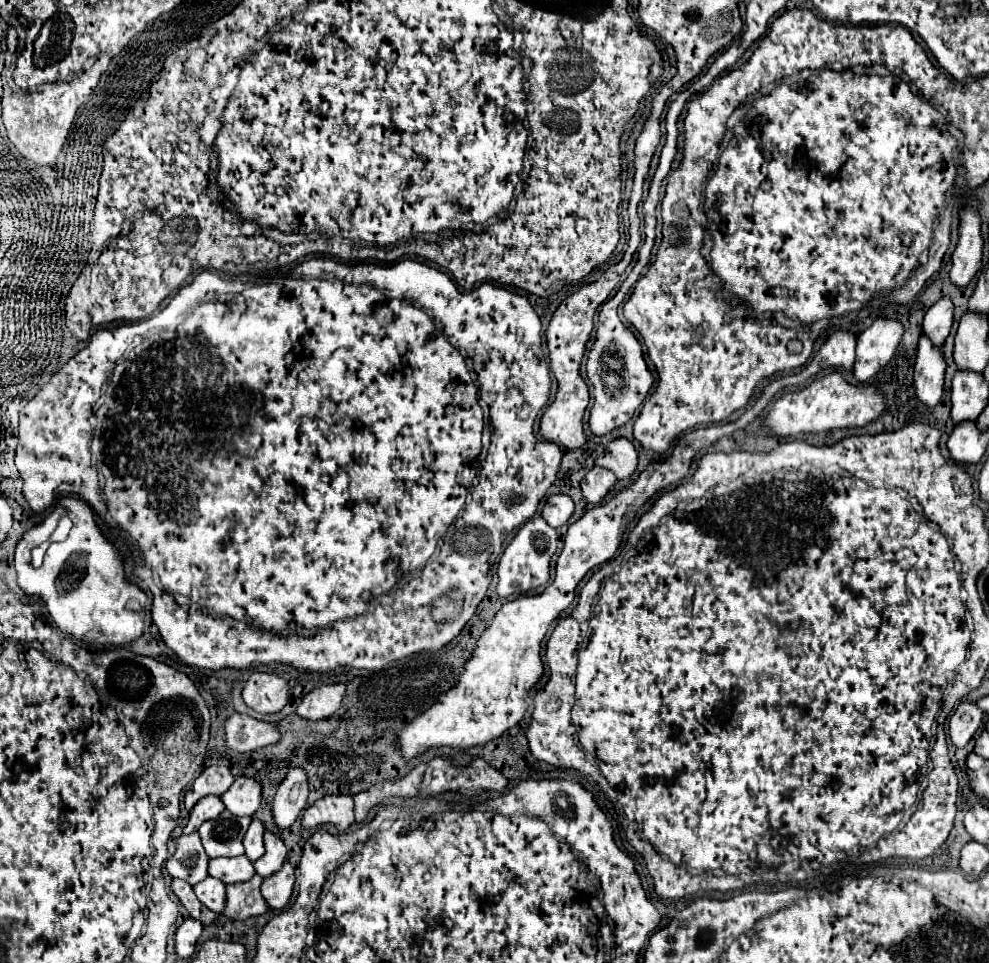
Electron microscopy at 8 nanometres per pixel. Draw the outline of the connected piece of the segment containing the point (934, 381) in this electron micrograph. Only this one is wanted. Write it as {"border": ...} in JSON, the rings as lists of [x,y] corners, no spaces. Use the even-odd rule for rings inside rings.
{"border":[[[921,335],[913,381],[917,399],[925,407],[939,405],[943,395],[943,373],[945,373],[945,359],[941,349],[937,349],[925,335]]]}

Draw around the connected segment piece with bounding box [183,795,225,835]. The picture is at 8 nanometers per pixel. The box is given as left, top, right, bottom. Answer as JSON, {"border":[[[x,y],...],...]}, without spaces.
{"border":[[[215,795],[203,797],[203,799],[193,807],[193,811],[191,811],[191,815],[189,815],[189,821],[187,821],[185,829],[183,829],[183,833],[185,833],[185,835],[195,833],[205,821],[215,819],[223,809],[225,809],[225,807],[223,807],[223,803],[221,803],[219,797],[215,797]]]}

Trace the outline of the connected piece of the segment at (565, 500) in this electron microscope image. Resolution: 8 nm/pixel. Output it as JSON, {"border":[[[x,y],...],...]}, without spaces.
{"border":[[[551,495],[547,499],[547,503],[545,503],[545,507],[543,507],[541,517],[553,529],[557,529],[557,527],[565,525],[571,519],[573,511],[575,511],[575,503],[571,501],[571,497],[567,497],[567,495]]]}

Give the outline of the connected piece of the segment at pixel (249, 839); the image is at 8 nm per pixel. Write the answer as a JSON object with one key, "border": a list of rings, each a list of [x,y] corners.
{"border":[[[253,819],[247,833],[245,833],[245,839],[243,839],[243,845],[245,845],[245,857],[249,861],[257,861],[265,849],[263,849],[263,823],[259,819]]]}

